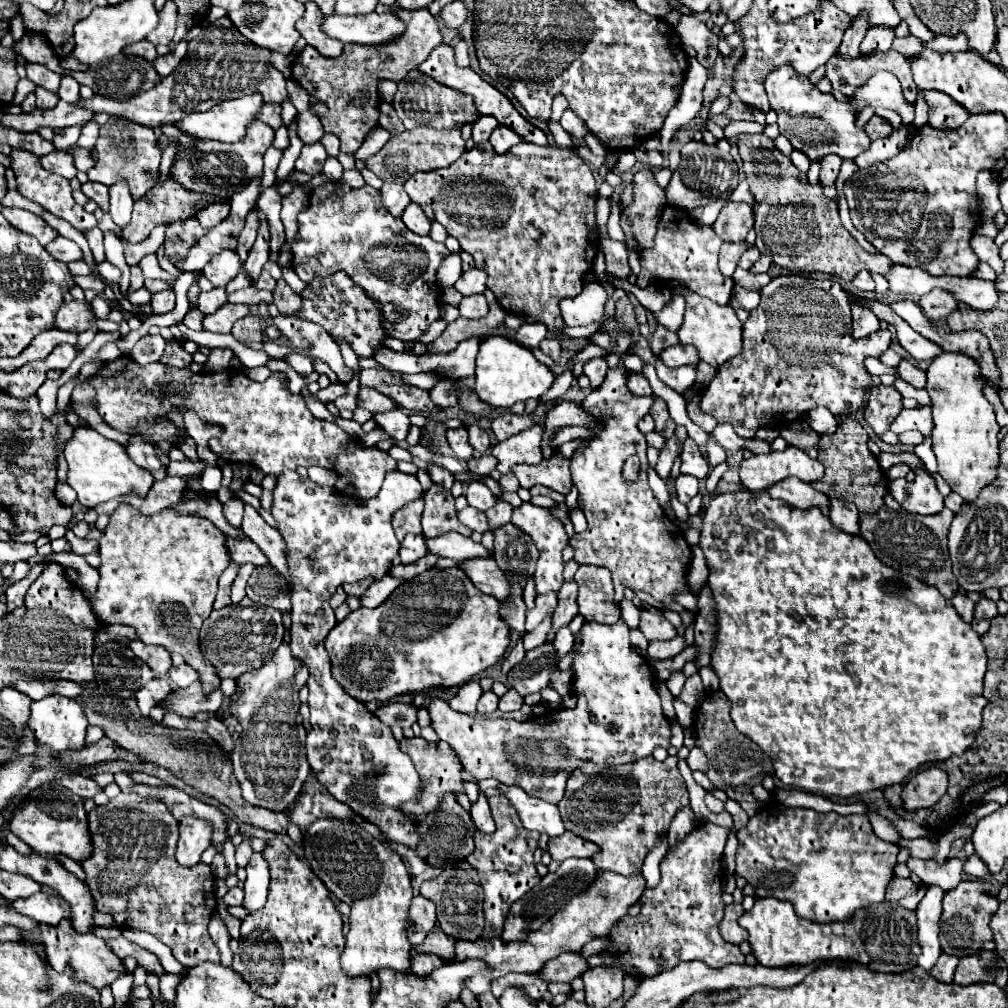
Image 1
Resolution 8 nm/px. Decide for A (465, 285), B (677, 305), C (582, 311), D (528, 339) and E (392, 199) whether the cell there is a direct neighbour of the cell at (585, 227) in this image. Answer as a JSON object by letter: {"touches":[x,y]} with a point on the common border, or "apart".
{"A":{"touches":[485,272]},"B":"apart","C":{"touches":[568,297]},"D":{"touches":[541,322]},"E":{"touches":[406,193]}}

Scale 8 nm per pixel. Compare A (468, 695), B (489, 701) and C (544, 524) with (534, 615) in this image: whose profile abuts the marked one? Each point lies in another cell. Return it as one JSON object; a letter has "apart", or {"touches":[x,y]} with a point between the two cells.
{"A":"apart","B":"apart","C":{"touches":[548,592]}}

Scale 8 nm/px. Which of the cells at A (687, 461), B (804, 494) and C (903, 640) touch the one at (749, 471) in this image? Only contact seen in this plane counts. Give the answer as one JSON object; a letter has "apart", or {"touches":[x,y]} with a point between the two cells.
{"A":"apart","B":{"touches":[789,477]},"C":{"touches":[756,490]}}

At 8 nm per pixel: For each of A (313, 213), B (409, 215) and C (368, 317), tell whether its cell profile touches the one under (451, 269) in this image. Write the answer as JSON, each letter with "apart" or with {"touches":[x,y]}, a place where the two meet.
{"A":{"touches":[437,271]},"B":"apart","C":"apart"}

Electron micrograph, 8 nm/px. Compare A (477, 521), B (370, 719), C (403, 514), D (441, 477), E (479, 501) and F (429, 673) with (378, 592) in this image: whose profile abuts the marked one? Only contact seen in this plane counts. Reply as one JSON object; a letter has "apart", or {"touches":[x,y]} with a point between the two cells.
{"A":"apart","B":{"touches":[382,577]},"C":"apart","D":"apart","E":"apart","F":{"touches":[384,600]}}

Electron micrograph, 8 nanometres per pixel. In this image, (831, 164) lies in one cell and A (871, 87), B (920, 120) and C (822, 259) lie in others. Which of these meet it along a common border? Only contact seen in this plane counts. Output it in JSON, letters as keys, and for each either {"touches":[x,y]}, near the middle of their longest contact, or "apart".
{"A":"apart","B":"apart","C":{"touches":[825,193]}}

